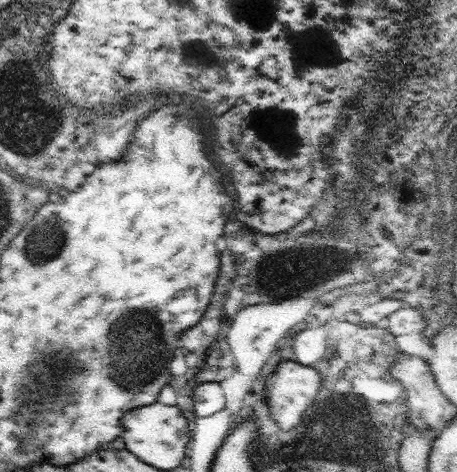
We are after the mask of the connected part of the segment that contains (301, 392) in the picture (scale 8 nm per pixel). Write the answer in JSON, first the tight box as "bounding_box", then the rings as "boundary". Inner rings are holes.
{"bounding_box":[264,360,322,431],"boundary":[[[295,360],[280,362],[278,368],[268,378],[264,394],[266,395],[270,411],[276,416],[275,421],[281,426],[283,431],[288,430],[288,428],[294,428],[300,422],[300,416],[314,402],[314,398],[318,396],[318,391],[322,386],[322,377],[315,368],[304,366]]]}

